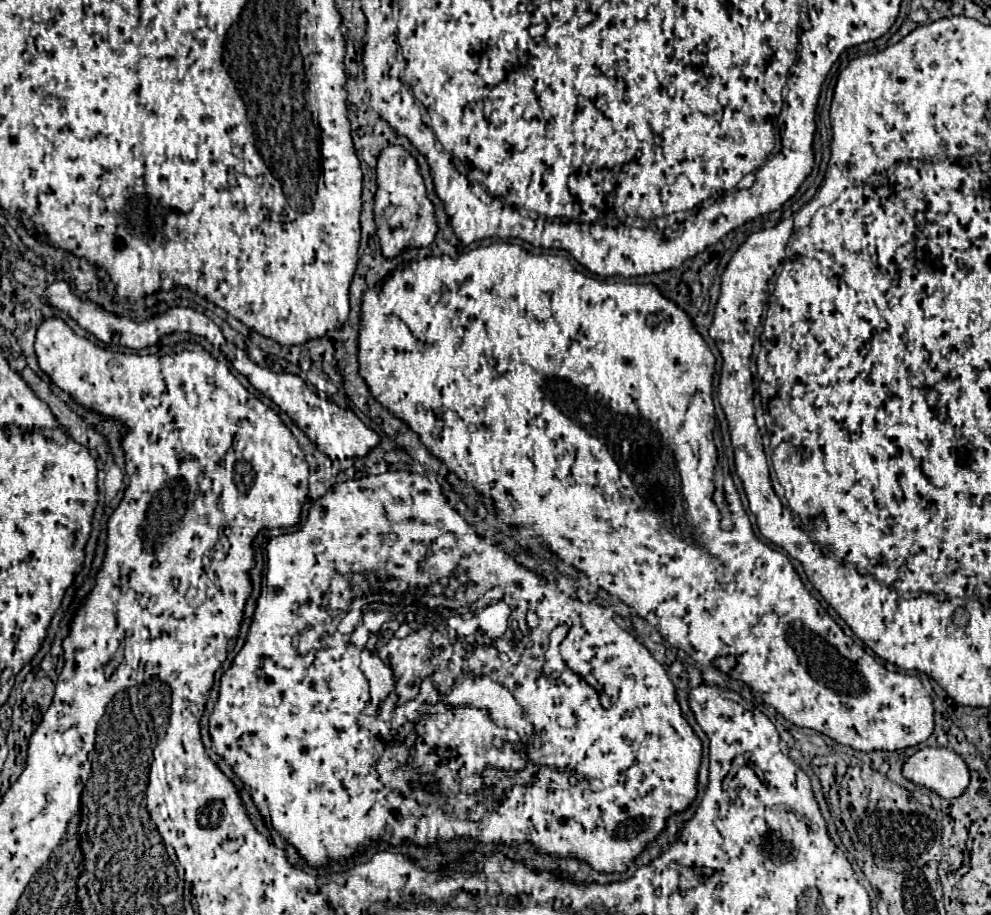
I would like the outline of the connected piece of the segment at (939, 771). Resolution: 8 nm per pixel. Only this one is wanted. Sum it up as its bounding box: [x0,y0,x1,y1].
[902,748,970,798]

